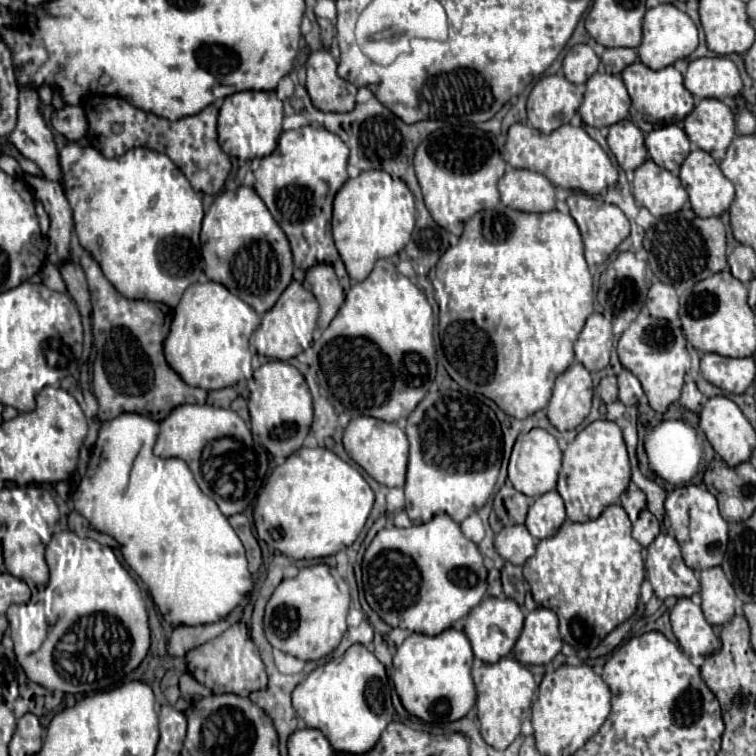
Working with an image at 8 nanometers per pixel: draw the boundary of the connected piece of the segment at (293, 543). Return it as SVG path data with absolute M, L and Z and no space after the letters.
M302 447L278 465L262 487L254 525L258 539L292 559L318 559L350 547L360 535L374 505L366 479L324 447Z

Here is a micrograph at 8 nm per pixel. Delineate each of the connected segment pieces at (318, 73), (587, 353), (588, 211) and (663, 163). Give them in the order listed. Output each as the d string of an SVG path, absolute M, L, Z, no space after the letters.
M326 49L312 51L306 61L306 91L310 101L320 111L352 111L356 105L356 87L336 73L336 59Z
M594 313L588 317L582 333L574 343L576 359L588 371L600 371L608 365L610 351L612 351L612 325L604 315Z
M572 193L568 199L566 199L568 207L570 207L570 215L574 217L580 233L582 233L582 239L584 239L584 257L588 261L588 265L600 265L604 263L612 251L628 237L630 233L630 223L626 219L626 215L612 203L606 203L598 197L590 197L590 195L584 195L584 193Z
M666 125L650 131L644 143L650 159L656 165L672 171L672 175L678 175L682 161L690 153L690 139L678 125Z

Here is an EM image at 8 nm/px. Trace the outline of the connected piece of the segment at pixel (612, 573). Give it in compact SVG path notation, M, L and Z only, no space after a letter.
M610 505L602 511L598 519L586 523L566 521L554 537L542 539L536 545L534 557L524 563L524 579L530 585L534 601L546 609L552 609L558 615L562 639L578 653L594 651L612 629L628 621L630 615L636 611L640 585L644 579L644 559L642 547L636 539L632 539L630 531L632 523L626 511L620 505Z

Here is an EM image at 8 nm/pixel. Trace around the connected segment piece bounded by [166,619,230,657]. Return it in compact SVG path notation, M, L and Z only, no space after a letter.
M220 621L220 623L212 623L212 625L176 625L172 635L166 641L166 651L170 657L184 657L186 651L214 639L216 635L220 635L226 627L230 627L230 621Z

